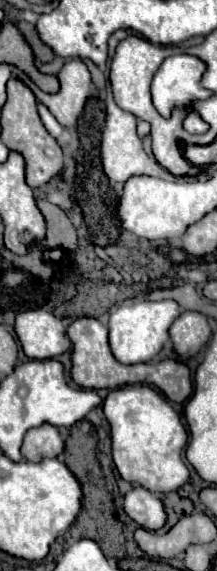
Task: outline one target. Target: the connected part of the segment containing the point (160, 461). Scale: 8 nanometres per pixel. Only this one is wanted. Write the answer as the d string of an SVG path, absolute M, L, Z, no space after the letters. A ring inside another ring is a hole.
M150 385L114 389L104 401L104 415L112 429L112 457L124 481L138 483L152 493L176 491L188 481L190 471L182 461L188 435L180 415L160 391Z

